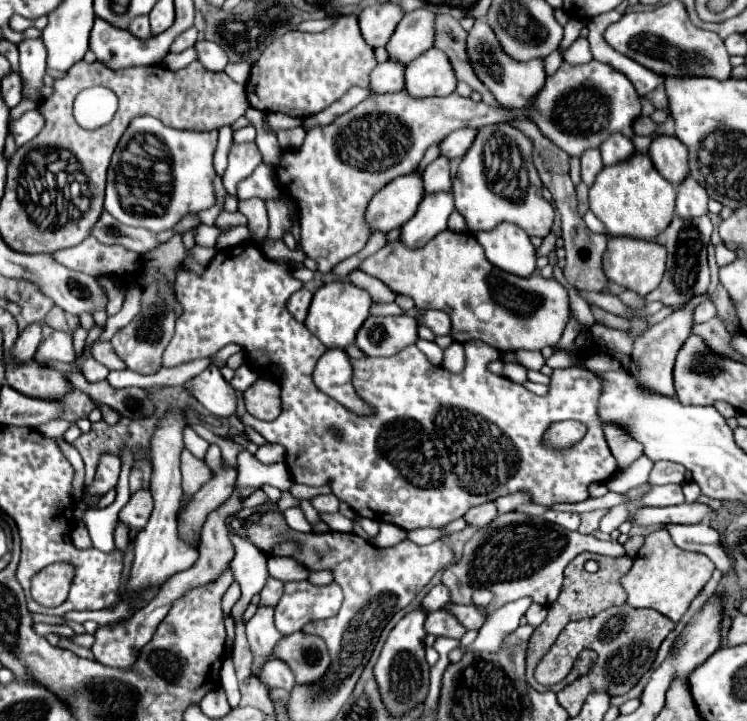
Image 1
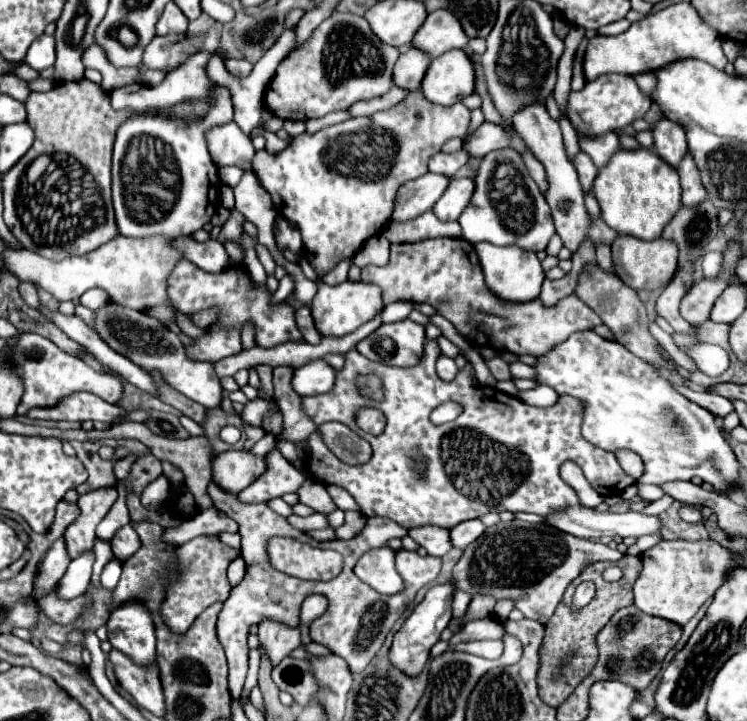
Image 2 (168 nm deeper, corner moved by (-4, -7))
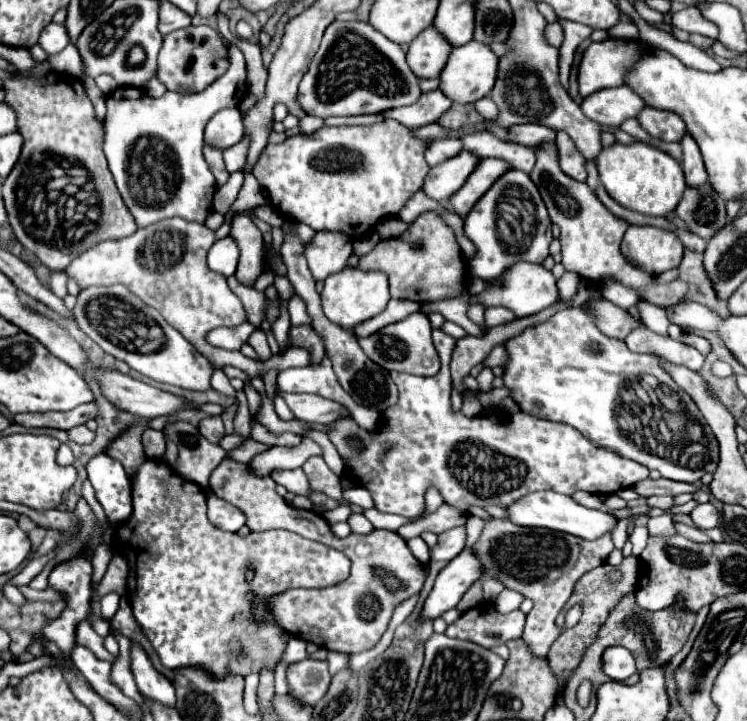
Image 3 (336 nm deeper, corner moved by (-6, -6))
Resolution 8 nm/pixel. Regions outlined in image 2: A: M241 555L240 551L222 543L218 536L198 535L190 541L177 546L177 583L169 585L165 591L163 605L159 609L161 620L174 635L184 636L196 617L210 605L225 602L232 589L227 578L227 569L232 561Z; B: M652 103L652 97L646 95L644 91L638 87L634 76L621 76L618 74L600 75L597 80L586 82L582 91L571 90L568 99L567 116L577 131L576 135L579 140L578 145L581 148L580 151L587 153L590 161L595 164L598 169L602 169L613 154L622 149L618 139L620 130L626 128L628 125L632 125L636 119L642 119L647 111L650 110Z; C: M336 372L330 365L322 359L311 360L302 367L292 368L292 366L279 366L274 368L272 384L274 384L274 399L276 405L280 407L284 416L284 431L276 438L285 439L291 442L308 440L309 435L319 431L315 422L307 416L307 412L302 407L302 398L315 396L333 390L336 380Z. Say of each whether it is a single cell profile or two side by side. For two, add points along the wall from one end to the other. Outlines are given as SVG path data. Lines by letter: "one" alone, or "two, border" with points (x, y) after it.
A: one
B: two, border (577, 132), (580, 131), (592, 135), (608, 131), (615, 131), (617, 133)
C: two, border (294, 368), (289, 378), (289, 384), (301, 398)

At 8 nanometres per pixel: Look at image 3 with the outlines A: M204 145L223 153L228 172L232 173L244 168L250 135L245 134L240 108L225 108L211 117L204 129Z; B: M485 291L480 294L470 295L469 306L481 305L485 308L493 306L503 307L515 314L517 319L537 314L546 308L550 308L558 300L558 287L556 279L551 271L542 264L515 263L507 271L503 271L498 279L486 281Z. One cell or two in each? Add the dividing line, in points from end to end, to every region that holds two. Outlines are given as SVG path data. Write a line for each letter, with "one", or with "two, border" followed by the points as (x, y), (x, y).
A: two, border (245, 134), (233, 144), (221, 152)
B: one

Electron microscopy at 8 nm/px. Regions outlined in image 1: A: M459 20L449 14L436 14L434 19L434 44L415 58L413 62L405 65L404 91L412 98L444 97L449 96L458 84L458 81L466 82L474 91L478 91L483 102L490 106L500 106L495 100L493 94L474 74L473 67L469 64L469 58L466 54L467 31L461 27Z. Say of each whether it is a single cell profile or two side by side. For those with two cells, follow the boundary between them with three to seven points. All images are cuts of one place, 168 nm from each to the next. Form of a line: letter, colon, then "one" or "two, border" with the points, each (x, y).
A: two, border (433, 47), (439, 49), (445, 55), (454, 76), (458, 80)

